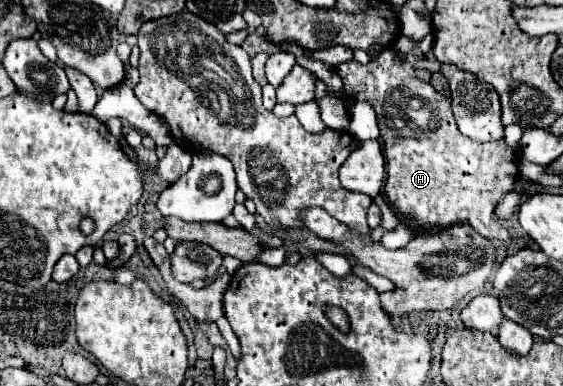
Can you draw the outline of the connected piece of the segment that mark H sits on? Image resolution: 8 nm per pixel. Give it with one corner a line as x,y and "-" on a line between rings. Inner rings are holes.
384,51
378,59
370,61
368,65
360,65
358,61
344,61
336,67
336,73
344,79
344,95
354,97
356,101
368,101
380,125
380,139
384,143
384,157
386,157
386,185
384,185
384,199
398,211
402,219
408,219
416,225
418,231
440,231
444,227
452,227
456,223
470,223
480,235
488,239
508,239
508,231
496,223
494,209
498,201
512,189
518,177
518,161
516,149
508,147
504,139
492,143
476,143
464,137
454,121
452,115
452,101
436,93
430,83
420,81
414,75
410,63
398,65
394,61
392,51

